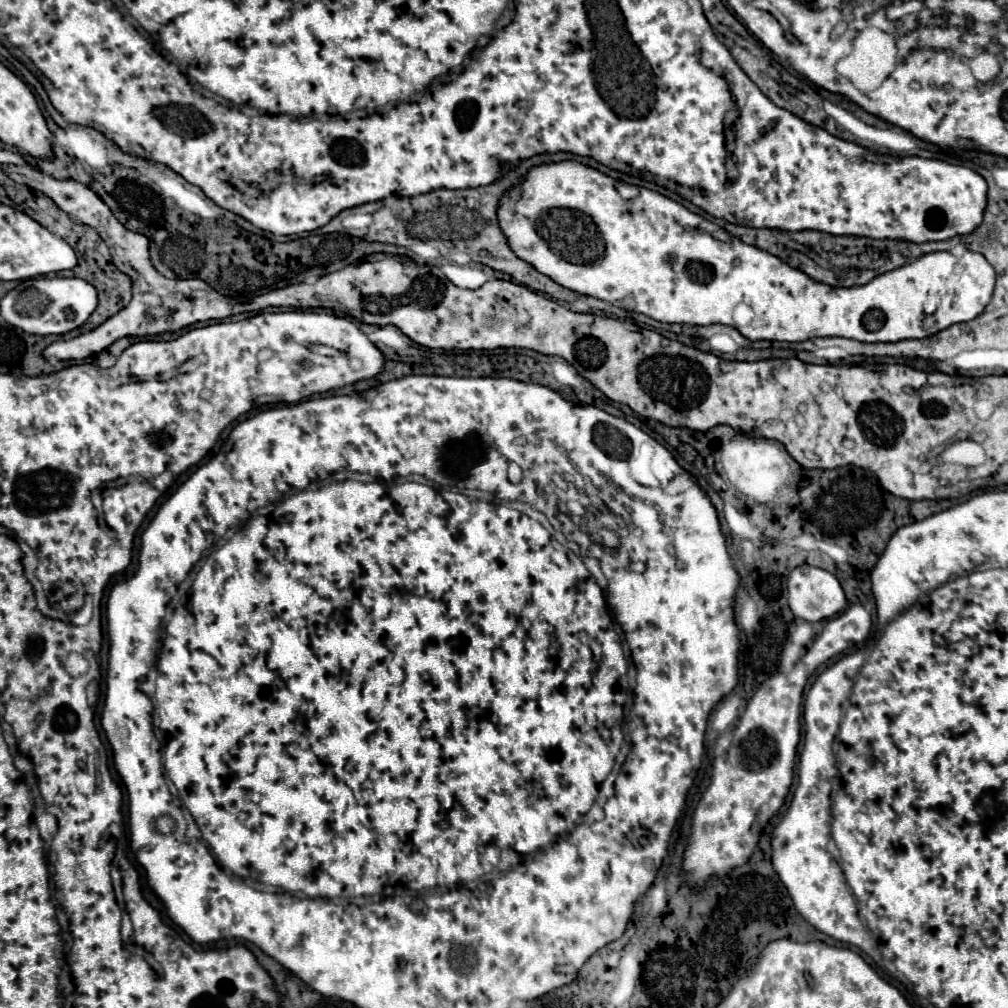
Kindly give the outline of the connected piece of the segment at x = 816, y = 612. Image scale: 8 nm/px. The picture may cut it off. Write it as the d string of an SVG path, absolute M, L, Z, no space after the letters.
M802 564L788 576L788 604L794 616L818 622L838 614L848 602L834 574Z

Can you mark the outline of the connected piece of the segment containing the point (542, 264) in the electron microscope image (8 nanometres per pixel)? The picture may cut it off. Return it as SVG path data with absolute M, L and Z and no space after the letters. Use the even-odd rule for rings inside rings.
M564 160L558 164L542 164L536 166L528 172L528 176L522 180L522 190L520 186L512 188L510 192L506 192L500 200L500 208L498 208L498 220L500 220L500 228L502 232L508 236L508 244L514 250L514 254L526 262L530 262L538 272L550 276L554 282L558 282L560 286L574 290L578 294L586 294L586 296L594 296L598 300L610 302L614 306L620 306L628 312L640 312L646 314L658 322L668 322L668 324L694 324L694 326L708 326L708 324L728 324L740 330L742 336L750 338L750 340L786 340L786 342L802 342L802 340L810 340L816 336L844 336L844 338L852 338L858 342L900 342L900 340L910 340L910 338L928 338L952 324L960 324L960 322L970 322L974 320L990 302L992 292L994 292L994 268L988 264L988 260L978 254L978 252L970 252L966 250L964 256L956 258L948 252L932 252L926 256L920 256L918 260L896 268L892 272L880 274L876 276L870 284L864 286L854 286L854 288L830 288L826 284L814 282L812 278L808 278L804 272L790 268L788 264L782 264L782 260L778 260L776 256L770 256L770 252L762 252L760 248L754 248L750 244L742 244L742 240L738 240L736 236L730 236L726 230L722 230L720 226L716 226L714 222L690 212L688 208L684 208L682 204L642 188L640 196L634 200L624 200L616 188L616 180L604 176L602 172L588 168L580 162L572 162L572 160ZM738 304L746 304L746 326L738 324L734 320L734 312L738 308Z

